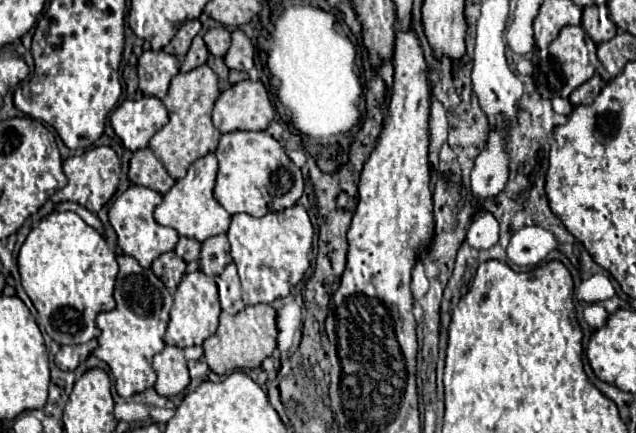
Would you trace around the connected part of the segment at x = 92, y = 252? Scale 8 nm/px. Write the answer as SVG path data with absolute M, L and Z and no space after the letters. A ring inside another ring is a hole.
M70 210L46 216L24 240L18 254L18 270L22 288L30 296L34 308L38 310L38 320L52 340L56 340L60 346L68 346L84 344L100 336L100 330L96 328L96 316L100 312L116 308L112 294L118 274L118 262L116 254L108 248L104 236L96 228L88 226L76 212Z

